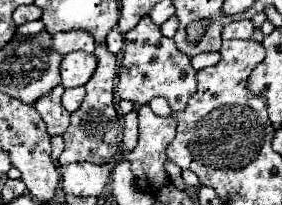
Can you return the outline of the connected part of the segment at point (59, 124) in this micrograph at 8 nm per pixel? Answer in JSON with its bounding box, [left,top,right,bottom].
[34,85,70,135]

